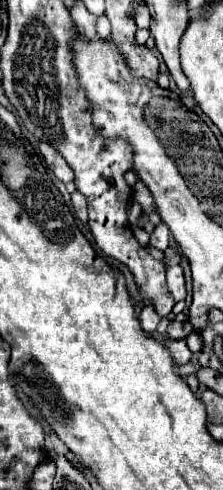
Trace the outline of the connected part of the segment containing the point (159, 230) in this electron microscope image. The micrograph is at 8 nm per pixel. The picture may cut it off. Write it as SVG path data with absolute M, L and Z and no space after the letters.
M159 224L149 236L149 244L157 250L165 250L169 246L169 228L165 224Z

